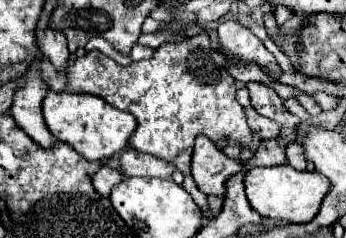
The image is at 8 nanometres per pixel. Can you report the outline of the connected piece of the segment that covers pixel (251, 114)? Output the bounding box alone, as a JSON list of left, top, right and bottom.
[245,107,281,139]

